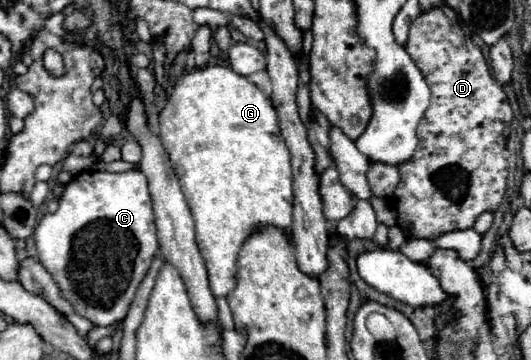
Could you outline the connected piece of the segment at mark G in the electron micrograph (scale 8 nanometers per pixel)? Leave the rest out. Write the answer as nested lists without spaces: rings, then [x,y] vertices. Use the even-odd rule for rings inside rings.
[[[209,64],[207,68],[191,68],[185,72],[159,114],[159,134],[195,220],[197,246],[207,266],[209,288],[215,298],[227,296],[237,282],[237,254],[253,232],[275,226],[291,238],[293,174],[289,148],[281,136],[277,112],[271,100],[245,76],[235,74],[227,66]]]

